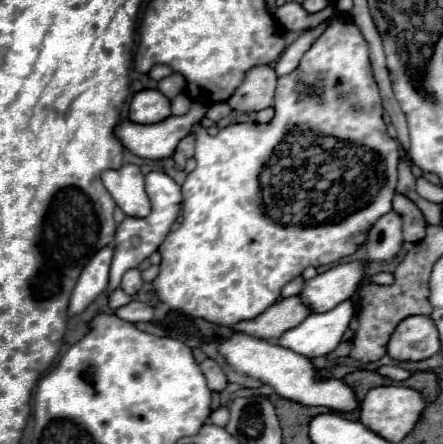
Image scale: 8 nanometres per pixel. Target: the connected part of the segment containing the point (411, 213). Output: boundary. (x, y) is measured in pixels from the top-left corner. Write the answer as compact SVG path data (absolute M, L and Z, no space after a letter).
M396 195L394 197L394 211L402 217L404 223L404 239L406 241L420 241L424 239L426 233L426 219L422 215L422 211L404 195Z

